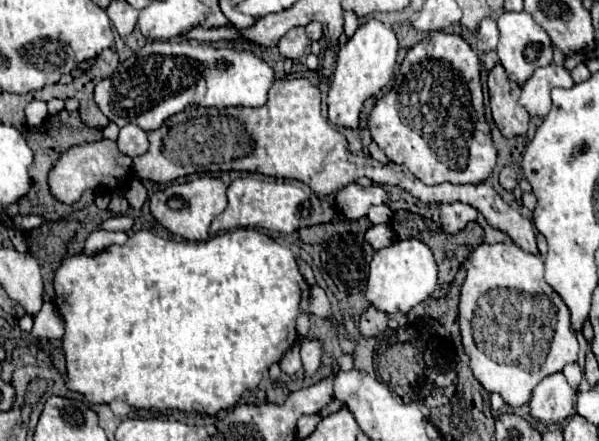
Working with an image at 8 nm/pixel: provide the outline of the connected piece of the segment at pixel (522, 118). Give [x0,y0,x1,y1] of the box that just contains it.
[488,63,530,137]

